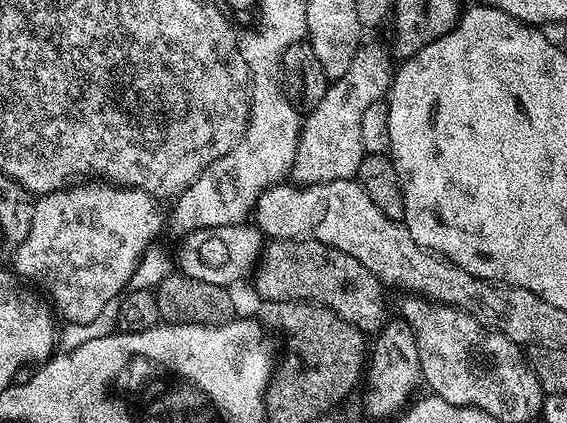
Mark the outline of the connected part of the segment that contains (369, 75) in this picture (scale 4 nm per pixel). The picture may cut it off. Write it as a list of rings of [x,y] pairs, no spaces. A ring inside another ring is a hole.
[[[360,43],[349,70],[339,80],[330,81],[325,98],[306,113],[303,134],[291,168],[290,179],[296,185],[320,184],[334,180],[354,180],[365,155],[361,146],[361,118],[373,102],[383,100],[391,91],[393,57],[379,44]]]

